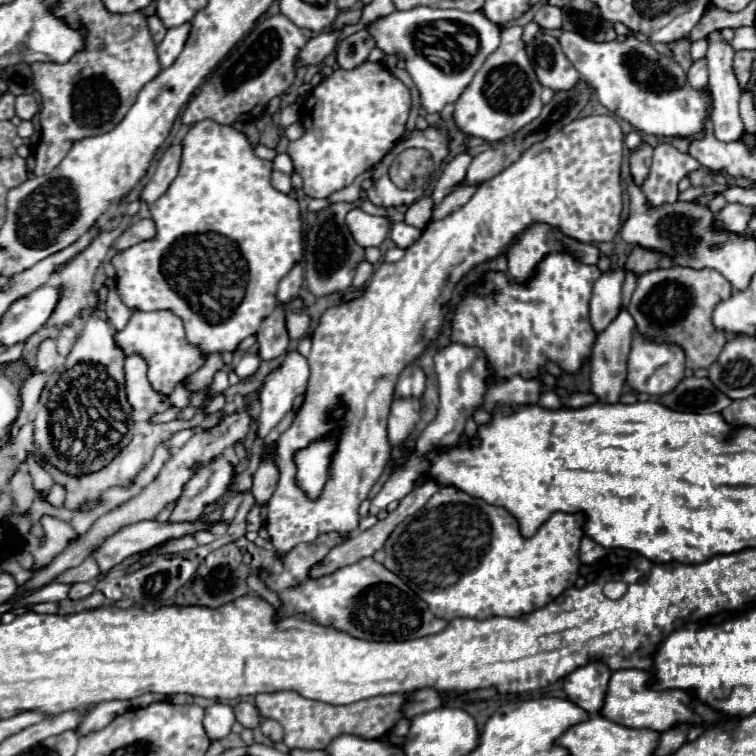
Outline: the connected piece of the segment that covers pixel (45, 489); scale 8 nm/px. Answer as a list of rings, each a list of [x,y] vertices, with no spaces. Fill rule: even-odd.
[[[33,456],[27,460],[27,466],[29,466],[29,476],[31,476],[31,480],[33,480],[33,488],[37,490],[39,498],[47,500],[49,490],[51,490],[51,486],[53,486],[51,476],[45,472],[45,468],[43,468],[43,466],[39,466],[39,464],[37,464],[37,460],[35,460]]]

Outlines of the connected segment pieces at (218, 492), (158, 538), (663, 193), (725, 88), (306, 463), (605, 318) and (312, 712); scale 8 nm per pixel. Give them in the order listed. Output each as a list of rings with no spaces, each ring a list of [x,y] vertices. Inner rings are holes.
[[[223,454],[215,456],[207,466],[199,468],[183,486],[181,496],[175,500],[175,508],[169,522],[195,522],[203,516],[205,508],[217,502],[235,476],[235,464]]]
[[[141,520],[135,524],[127,524],[119,528],[113,536],[107,536],[101,546],[97,546],[91,556],[97,560],[101,572],[97,576],[97,582],[107,576],[107,572],[121,564],[125,558],[149,550],[155,544],[167,542],[171,538],[183,538],[185,534],[191,534],[195,530],[207,530],[207,524],[169,524],[169,522],[157,522],[157,520]]]
[[[659,144],[653,154],[653,164],[647,180],[643,182],[641,190],[645,192],[647,200],[657,206],[663,202],[677,200],[677,184],[689,172],[701,168],[701,164],[691,158],[689,154],[679,152],[671,144]]]
[[[713,32],[707,36],[709,38],[709,50],[707,50],[707,60],[709,60],[709,90],[713,92],[713,112],[711,112],[711,122],[713,122],[713,134],[715,138],[723,142],[735,142],[741,140],[745,134],[745,126],[739,114],[739,98],[741,98],[741,86],[739,80],[733,74],[733,48],[723,42],[719,32]]]
[[[333,432],[295,454],[297,484],[305,490],[309,498],[317,498],[321,494],[321,488],[325,486],[327,472],[329,472],[329,460],[335,452],[335,446],[337,446],[337,434]]]
[[[613,270],[605,272],[593,288],[593,298],[589,302],[589,320],[593,330],[599,334],[603,332],[619,314],[621,310],[621,284],[625,272]]]
[[[273,692],[273,694],[257,694],[255,704],[263,718],[273,718],[281,724],[285,736],[283,742],[287,748],[303,748],[303,750],[323,750],[329,742],[341,734],[355,734],[359,738],[383,738],[393,730],[393,726],[401,720],[403,704],[409,694],[393,694],[393,696],[375,696],[369,700],[359,700],[347,706],[333,706],[317,700],[307,700],[297,692]]]

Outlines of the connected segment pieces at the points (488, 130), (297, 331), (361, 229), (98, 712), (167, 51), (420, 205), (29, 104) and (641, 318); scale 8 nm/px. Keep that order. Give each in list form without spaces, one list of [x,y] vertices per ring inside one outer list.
[[[507,26],[501,30],[499,48],[493,52],[493,56],[489,56],[489,60],[485,60],[467,90],[455,102],[453,122],[463,134],[483,138],[487,142],[497,142],[521,130],[525,124],[539,116],[543,108],[543,102],[539,98],[543,86],[539,84],[535,70],[531,68],[521,34],[523,26]]]
[[[295,312],[287,314],[287,328],[289,328],[291,340],[303,338],[303,334],[309,328],[309,324],[311,324],[311,318],[307,314],[295,314]]]
[[[353,208],[345,216],[347,226],[355,238],[355,242],[363,248],[379,246],[387,232],[389,232],[389,220],[383,216],[371,216],[359,208]]]
[[[111,700],[105,704],[97,704],[89,716],[77,726],[77,734],[79,736],[87,736],[93,732],[99,732],[101,728],[105,728],[115,716],[125,714],[129,710],[129,702],[127,700]]]
[[[181,24],[177,28],[169,28],[167,30],[167,36],[163,38],[163,42],[157,46],[157,54],[159,54],[159,62],[163,68],[169,68],[175,58],[181,54],[185,42],[187,42],[187,36],[189,36],[189,30],[191,30],[191,24]]]
[[[423,196],[417,202],[413,202],[411,208],[407,208],[405,222],[411,224],[411,226],[417,226],[417,228],[425,228],[427,222],[429,222],[431,210],[433,210],[433,198],[431,196]]]
[[[23,94],[17,98],[17,116],[21,120],[31,120],[35,118],[35,114],[39,112],[39,104],[35,102],[35,98],[31,94]]]
[[[671,266],[667,270],[651,270],[637,278],[637,288],[631,296],[629,306],[625,308],[633,320],[635,328],[643,338],[649,338],[657,344],[677,344],[687,356],[687,368],[709,368],[723,344],[727,334],[715,330],[711,322],[713,308],[731,296],[731,284],[713,270],[693,270]]]

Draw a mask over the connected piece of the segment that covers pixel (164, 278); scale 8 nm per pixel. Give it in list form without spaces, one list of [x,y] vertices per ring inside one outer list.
[[[201,120],[197,124],[191,126],[191,130],[185,134],[183,142],[181,142],[181,164],[179,164],[179,174],[177,178],[171,182],[171,186],[167,188],[167,192],[149,206],[151,210],[151,218],[157,224],[157,236],[153,240],[147,242],[139,242],[123,252],[117,252],[111,260],[111,264],[117,270],[117,294],[121,296],[121,300],[131,308],[131,310],[173,310],[177,312],[177,316],[181,316],[181,320],[185,322],[185,330],[187,330],[187,340],[195,346],[199,346],[205,354],[213,354],[213,352],[235,352],[239,342],[251,334],[255,334],[259,330],[259,324],[273,312],[273,308],[277,306],[277,286],[279,280],[283,276],[287,276],[287,272],[293,268],[293,264],[297,260],[303,258],[303,224],[299,220],[299,204],[297,200],[289,198],[283,192],[277,192],[271,186],[271,162],[269,160],[261,160],[255,156],[253,146],[249,144],[249,140],[245,138],[243,132],[235,130],[233,126],[223,126],[217,124],[215,120]]]

